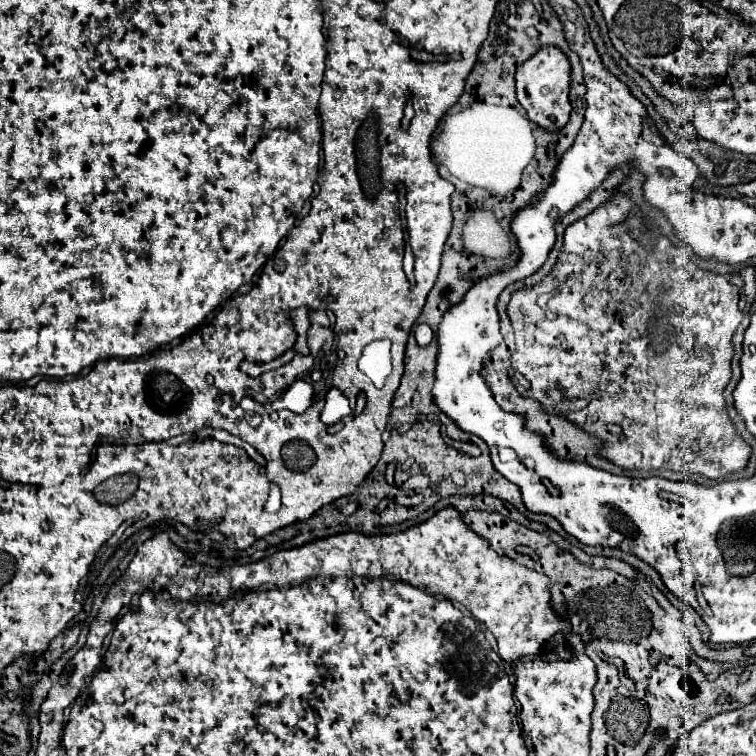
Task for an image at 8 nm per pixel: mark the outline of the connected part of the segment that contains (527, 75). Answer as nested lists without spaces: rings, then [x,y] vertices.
[[[542,46],[530,60],[518,66],[516,72],[516,100],[524,106],[528,118],[546,130],[562,128],[572,112],[570,106],[570,62],[568,56],[554,46]]]

